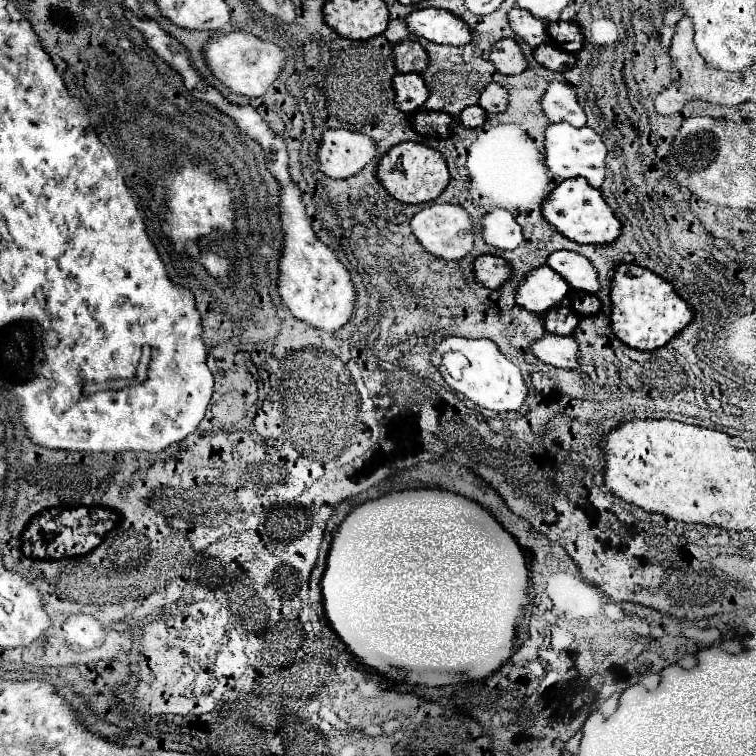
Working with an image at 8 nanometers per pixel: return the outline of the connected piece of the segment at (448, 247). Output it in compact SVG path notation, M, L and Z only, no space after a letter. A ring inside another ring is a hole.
M431 204L431 206L423 208L419 214L413 216L411 228L427 252L431 252L439 258L445 258L445 260L461 260L467 254L471 254L471 250L475 246L473 220L465 208L455 206L455 204Z

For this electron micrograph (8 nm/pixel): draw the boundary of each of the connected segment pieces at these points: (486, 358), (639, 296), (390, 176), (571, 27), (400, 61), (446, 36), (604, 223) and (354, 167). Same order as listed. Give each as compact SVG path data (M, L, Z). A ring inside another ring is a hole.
M457 336L445 338L431 354L431 362L453 390L487 410L517 412L527 400L529 386L521 370L499 350L493 340L467 340Z
M619 264L615 268L611 300L611 330L619 340L623 340L627 346L635 350L651 352L663 348L695 318L693 308L673 290L673 286L667 280L635 264Z
M401 142L389 150L389 154L381 160L377 168L377 178L381 184L385 184L387 192L395 196L397 200L405 204L425 204L433 202L449 184L449 168L439 150L433 150L425 144L417 142ZM397 166L403 166L403 170L397 170Z
M553 22L553 24L549 24L547 30L549 30L553 42L559 48L563 48L563 50L567 50L571 54L583 50L585 36L583 36L583 30L581 30L581 26L577 22Z
M405 40L393 48L395 66L399 72L425 72L429 60L425 60L425 48L417 40Z
M417 10L407 18L407 26L413 34L437 44L465 46L473 42L473 30L469 28L469 24L465 24L463 18L455 16L449 10Z
M581 178L563 180L543 202L543 216L563 236L579 244L613 244L621 236L621 228L623 228L621 220L613 214L601 190L589 188L589 182Z
M327 130L319 148L319 170L329 178L349 178L377 156L371 136L351 130Z

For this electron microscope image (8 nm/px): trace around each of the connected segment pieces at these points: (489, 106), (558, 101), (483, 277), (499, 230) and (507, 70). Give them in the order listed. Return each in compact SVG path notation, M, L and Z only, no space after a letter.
M489 84L481 98L479 98L481 108L485 108L487 114L497 114L497 112L505 112L507 108L507 90L501 84Z
M553 80L541 100L541 106L551 122L569 122L577 128L587 124L585 110L581 108L575 90L569 84Z
M485 254L475 260L475 278L487 288L499 288L511 278L511 266L501 256Z
M495 208L483 218L483 238L495 248L515 250L523 242L523 228L513 220L511 212Z
M511 38L499 40L493 46L491 62L495 64L495 68L501 74L521 74L525 70L525 66L529 66L529 62L523 56L521 46L515 40L511 40Z

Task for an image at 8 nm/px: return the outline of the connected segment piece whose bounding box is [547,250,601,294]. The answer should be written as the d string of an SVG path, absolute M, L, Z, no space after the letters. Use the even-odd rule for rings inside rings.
M569 250L553 252L547 258L547 266L551 266L557 274L561 274L571 284L571 288L593 292L593 294L597 292L597 288L601 288L597 280L597 270L581 254L575 254Z

